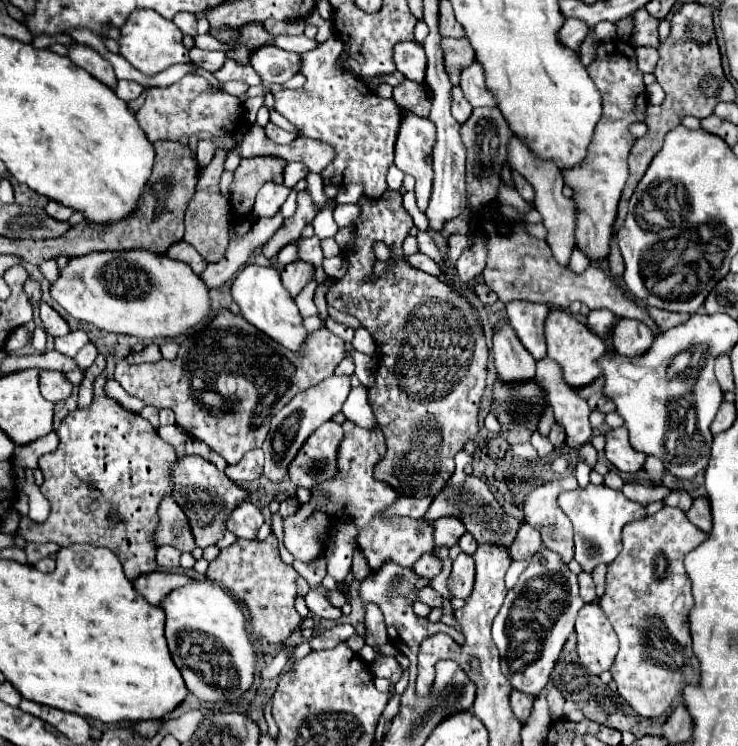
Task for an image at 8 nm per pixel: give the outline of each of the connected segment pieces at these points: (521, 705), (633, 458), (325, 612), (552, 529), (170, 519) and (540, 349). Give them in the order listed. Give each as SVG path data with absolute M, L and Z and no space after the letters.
M513 690L511 706L513 706L513 712L517 714L517 718L521 722L525 722L525 718L529 718L529 714L531 714L533 702L529 702L529 698L525 698L525 694L517 694L517 690Z
M617 428L607 432L607 446L605 446L607 460L619 468L621 472L639 472L647 460L645 454L637 454L633 446L629 444L629 432L627 428Z
M321 586L319 590L311 590L311 592L305 596L305 600L307 600L307 608L309 608L315 616L319 616L319 618L335 620L335 618L341 616L339 608L331 606L331 604L327 602L327 598L325 598L325 588L323 588L323 586Z
M567 474L567 476L561 476L553 482L547 482L543 486L537 486L527 498L525 498L525 522L535 526L539 532L541 532L541 538L543 538L543 546L561 554L563 562L569 564L573 560L573 526L571 522L565 518L563 510L557 506L557 496L559 492L563 490L575 490L577 488L577 478L573 474Z
M163 498L159 504L159 524L153 532L153 542L157 546L173 546L181 552L193 552L195 542L189 530L189 522L173 498Z
M509 302L507 304L509 322L517 338L525 346L525 350L529 350L529 354L535 360L541 360L547 356L545 336L543 336L543 324L545 324L547 314L549 314L549 308L541 304L533 304L533 306L529 306L529 302Z

